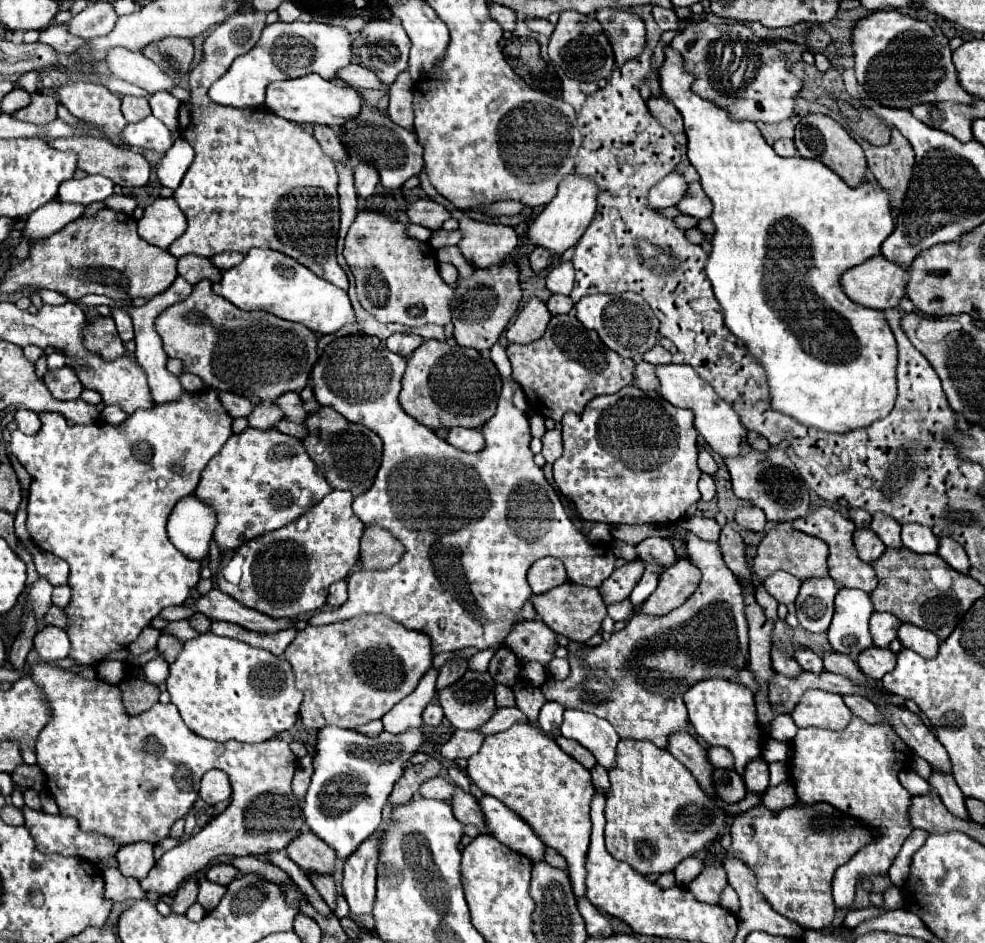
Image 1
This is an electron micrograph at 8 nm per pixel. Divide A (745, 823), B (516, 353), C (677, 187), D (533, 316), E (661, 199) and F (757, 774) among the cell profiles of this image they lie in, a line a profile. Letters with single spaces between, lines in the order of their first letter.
A
B
C E
D
F

